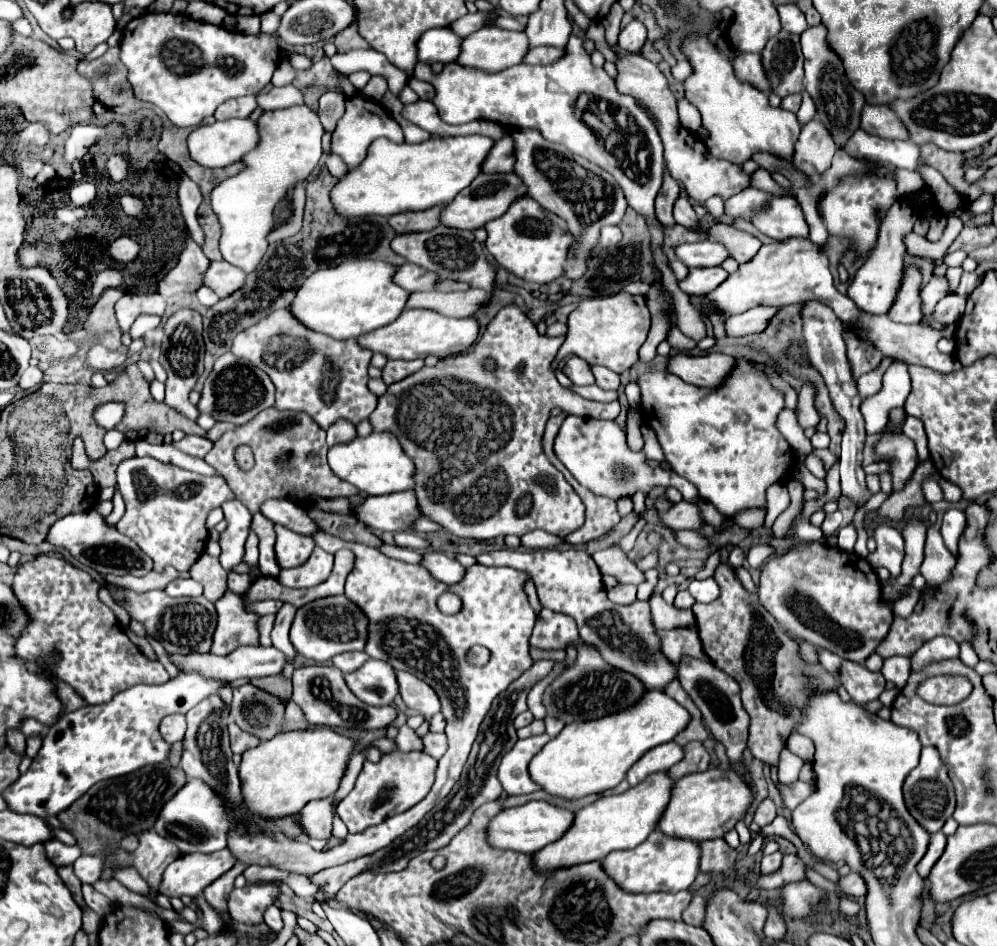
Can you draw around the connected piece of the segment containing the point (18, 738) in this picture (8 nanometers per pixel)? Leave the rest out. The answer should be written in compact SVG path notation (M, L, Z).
M10 730L8 732L8 746L10 746L12 752L24 756L24 744L26 744L26 738L20 730Z

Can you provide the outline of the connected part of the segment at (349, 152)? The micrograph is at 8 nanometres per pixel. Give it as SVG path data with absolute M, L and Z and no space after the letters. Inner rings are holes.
M352 96L346 100L346 112L338 120L338 126L332 134L330 154L340 156L348 164L348 168L356 168L366 158L366 150L368 150L370 142L380 138L380 136L390 138L392 142L404 142L404 134L402 134L400 124L382 108L380 102L366 100L362 96Z

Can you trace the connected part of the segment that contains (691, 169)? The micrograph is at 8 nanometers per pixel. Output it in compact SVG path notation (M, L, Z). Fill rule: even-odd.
M620 54L616 68L618 68L616 86L620 88L620 92L634 96L636 100L640 100L644 106L652 110L658 124L658 134L664 144L666 168L686 188L686 194L690 196L690 200L698 200L704 204L710 196L716 196L716 194L720 194L726 200L748 186L748 174L744 174L740 166L708 156L704 142L700 142L694 132L682 128L676 112L676 100L666 84L666 78L656 68L656 64L648 62L640 54Z

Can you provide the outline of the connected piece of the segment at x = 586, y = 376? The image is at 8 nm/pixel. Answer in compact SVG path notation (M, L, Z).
M576 356L568 358L564 364L564 374L576 384L576 386L584 386L584 384L594 384L594 376L592 376L592 368L586 360L580 360Z

